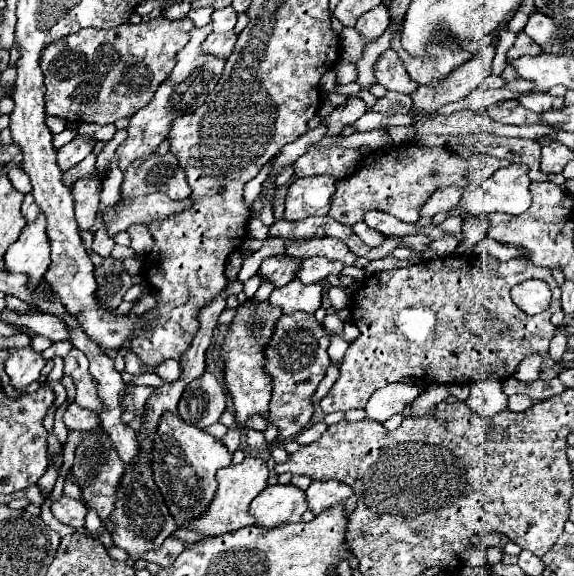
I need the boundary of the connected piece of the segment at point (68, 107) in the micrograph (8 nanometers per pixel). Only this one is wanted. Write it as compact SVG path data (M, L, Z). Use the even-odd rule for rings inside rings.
M160 17L142 21L138 25L124 23L112 29L84 29L48 43L40 55L40 69L44 73L46 85L46 115L56 115L66 121L70 119L70 123L86 121L100 125L114 123L116 119L126 115L134 115L138 109L148 105L158 85L162 85L162 81L170 75L170 69L174 69L176 53L188 43L188 31L192 27L194 23L188 17L182 21L170 21L166 17Z

